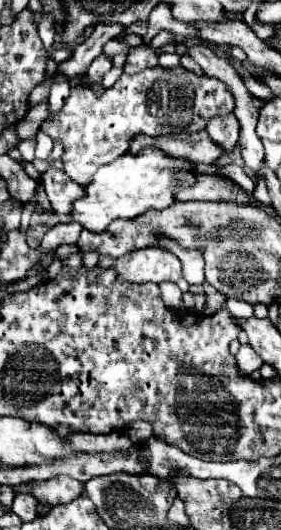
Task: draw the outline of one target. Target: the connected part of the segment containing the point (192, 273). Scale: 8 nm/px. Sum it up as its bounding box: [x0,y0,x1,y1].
[157,234,205,284]

